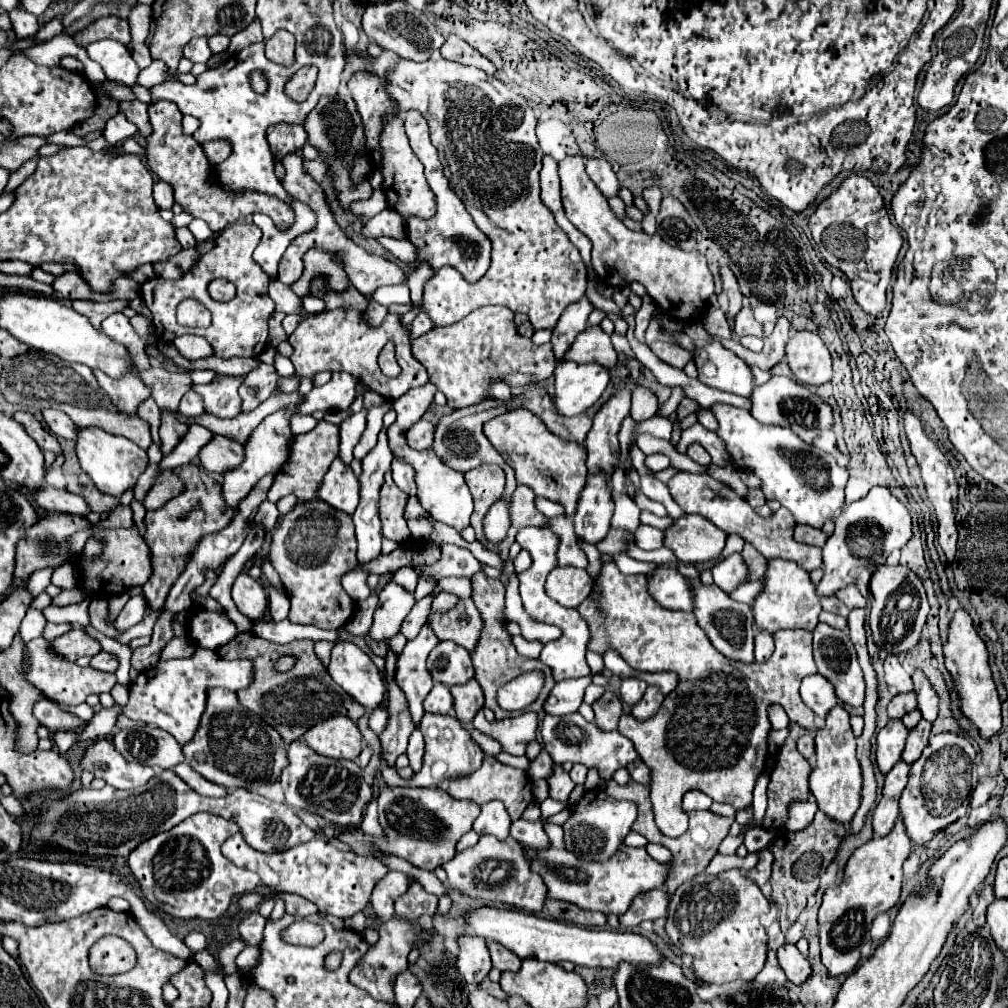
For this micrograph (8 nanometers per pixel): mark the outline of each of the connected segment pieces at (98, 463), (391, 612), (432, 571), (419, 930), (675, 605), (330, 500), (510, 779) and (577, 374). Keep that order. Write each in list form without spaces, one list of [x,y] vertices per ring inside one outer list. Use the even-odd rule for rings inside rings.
[[[82,429],[76,441],[76,451],[82,469],[90,475],[94,485],[112,497],[122,497],[128,489],[136,487],[138,477],[148,467],[148,453],[134,445],[126,437],[118,437],[112,433],[106,433],[102,429]]]
[[[388,583],[380,593],[380,603],[374,611],[374,623],[370,625],[368,635],[378,643],[390,641],[400,631],[400,625],[410,613],[412,605],[412,593],[406,593],[406,589],[398,589],[398,585]]]
[[[442,545],[442,559],[434,565],[416,565],[416,573],[428,581],[444,577],[472,577],[482,571],[482,563],[468,551],[456,545]]]
[[[396,919],[382,923],[378,927],[378,933],[380,933],[380,941],[376,945],[372,945],[372,949],[366,951],[362,961],[356,965],[356,969],[352,973],[348,973],[348,977],[350,977],[352,985],[356,983],[356,987],[362,987],[374,999],[394,1003],[394,991],[390,989],[390,985],[394,985],[394,977],[402,969],[408,969],[408,961],[406,961],[408,953],[414,947],[428,943],[432,939],[432,933],[426,931],[420,923],[406,923],[406,921],[396,921]]]
[[[662,569],[648,573],[648,593],[664,609],[692,611],[692,593],[686,579],[676,569]]]
[[[340,459],[330,465],[330,471],[324,477],[322,487],[318,489],[318,501],[352,515],[360,501],[360,483],[354,477],[352,469]]]
[[[490,755],[484,757],[484,763],[478,771],[474,771],[470,775],[464,775],[464,777],[452,777],[450,781],[442,781],[442,785],[438,785],[438,789],[446,791],[454,799],[470,799],[478,805],[484,805],[486,801],[498,799],[506,805],[512,821],[520,819],[525,808],[533,801],[532,781],[529,777],[526,777],[526,773],[522,769],[502,765]]]
[[[562,361],[556,365],[556,391],[552,395],[556,413],[562,417],[574,417],[584,413],[592,407],[600,395],[604,393],[606,385],[610,383],[608,369],[590,363],[574,363]]]

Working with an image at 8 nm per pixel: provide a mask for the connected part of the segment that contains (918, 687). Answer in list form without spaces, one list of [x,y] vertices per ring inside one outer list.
[[[914,671],[914,693],[918,697],[918,711],[922,719],[928,723],[934,723],[938,717],[938,695],[934,693],[930,681],[926,681],[926,675],[922,671]]]

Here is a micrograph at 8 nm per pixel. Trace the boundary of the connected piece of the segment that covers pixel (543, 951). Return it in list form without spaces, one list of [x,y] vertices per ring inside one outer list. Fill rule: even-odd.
[[[478,907],[468,915],[468,927],[474,935],[484,937],[486,941],[502,943],[506,949],[516,953],[520,959],[534,957],[538,961],[570,961],[582,967],[610,967],[620,961],[642,961],[652,963],[662,961],[660,951],[646,939],[632,931],[612,931],[612,929],[586,929],[572,923],[560,923],[554,919],[542,919],[516,909],[494,909],[494,907]]]

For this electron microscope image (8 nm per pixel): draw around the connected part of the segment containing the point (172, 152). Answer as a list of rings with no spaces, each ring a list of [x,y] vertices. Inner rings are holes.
[[[158,101],[148,107],[152,135],[146,137],[146,165],[160,181],[168,183],[174,191],[174,201],[182,205],[186,213],[208,223],[214,233],[220,233],[240,217],[250,213],[266,213],[278,229],[290,229],[294,225],[294,211],[286,201],[260,191],[230,191],[216,179],[216,169],[210,165],[202,145],[190,135],[182,133],[182,113],[172,101]]]

